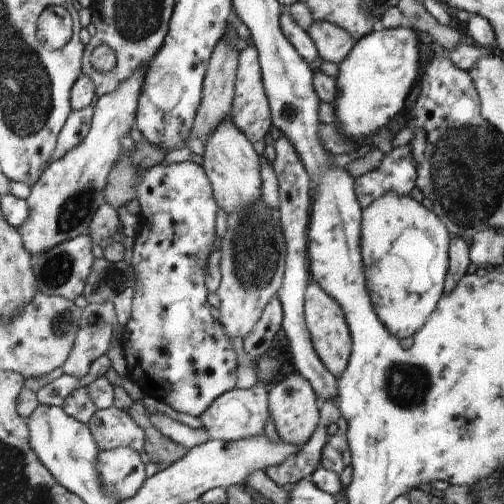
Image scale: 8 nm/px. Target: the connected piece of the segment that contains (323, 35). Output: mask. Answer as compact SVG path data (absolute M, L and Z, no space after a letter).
M314 21L307 34L315 42L324 61L340 65L346 61L355 47L355 40L342 27L327 21Z

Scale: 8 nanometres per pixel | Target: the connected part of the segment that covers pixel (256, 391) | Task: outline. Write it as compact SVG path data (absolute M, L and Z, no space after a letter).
M258 382L248 390L230 390L220 396L210 409L200 416L210 439L225 442L238 441L249 437L256 437L265 432L265 425L269 418L269 388Z

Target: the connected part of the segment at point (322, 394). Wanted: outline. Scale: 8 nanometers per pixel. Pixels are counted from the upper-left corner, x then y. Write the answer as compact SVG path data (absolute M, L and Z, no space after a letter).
M282 134L274 143L276 158L274 158L271 166L274 168L276 178L278 179L280 193L280 208L278 208L278 211L281 215L283 238L286 240L287 246L287 255L284 260L286 270L283 275L283 285L277 294L283 309L281 328L284 330L285 338L288 340L290 353L292 354L292 363L300 375L304 379L307 379L308 383L316 390L317 398L320 399L320 402L326 400L336 401L337 378L318 359L305 322L304 302L310 275L307 258L306 229L309 226L311 181L305 172L300 156L298 156L296 150L292 147L289 139L286 139Z

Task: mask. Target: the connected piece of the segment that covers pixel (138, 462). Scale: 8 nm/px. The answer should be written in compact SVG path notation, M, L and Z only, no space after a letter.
M131 447L100 449L97 469L105 487L119 498L119 502L134 497L147 478L139 452Z

